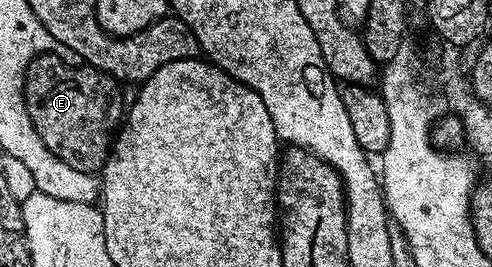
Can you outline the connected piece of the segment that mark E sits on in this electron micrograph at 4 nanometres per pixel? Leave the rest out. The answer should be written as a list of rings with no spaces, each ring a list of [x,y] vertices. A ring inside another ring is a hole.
[[[44,51],[33,57],[32,62],[28,64],[28,74],[24,76],[24,102],[28,108],[28,118],[32,121],[34,128],[37,129],[42,143],[44,143],[58,159],[62,159],[62,162],[68,165],[69,170],[75,171],[75,169],[77,169],[80,173],[99,174],[101,170],[103,170],[104,164],[108,161],[109,152],[114,144],[114,134],[121,128],[122,118],[126,113],[126,106],[120,94],[121,86],[115,77],[109,77],[107,73],[101,73],[99,69],[93,69],[91,67],[79,67],[80,69],[75,69],[72,65],[63,65],[54,54],[48,52],[49,51]]]

